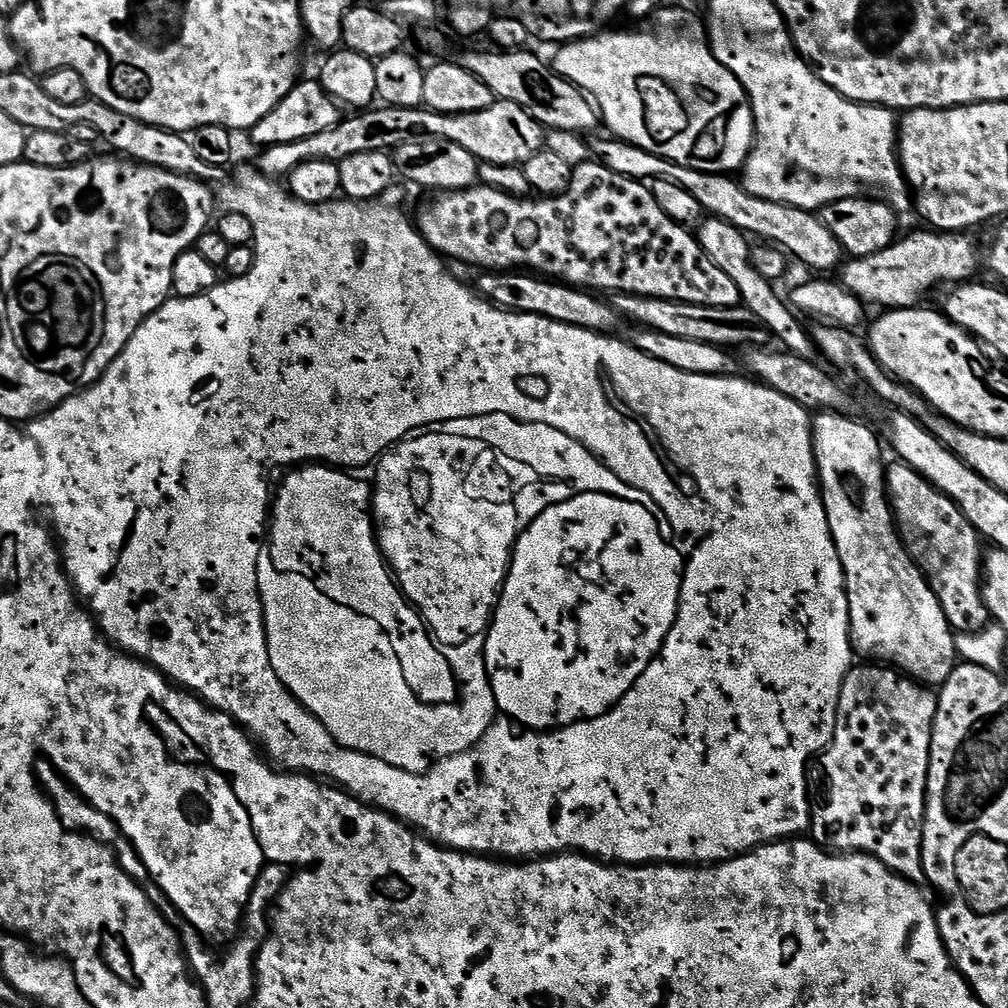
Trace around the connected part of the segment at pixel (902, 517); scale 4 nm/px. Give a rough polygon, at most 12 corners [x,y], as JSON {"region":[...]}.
{"region":[[908,464],[886,468],[904,549],[953,629],[983,628],[981,537]]}

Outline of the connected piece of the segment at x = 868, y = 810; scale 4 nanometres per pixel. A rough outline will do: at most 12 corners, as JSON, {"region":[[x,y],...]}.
{"region":[[854,666],[810,836],[925,883],[937,693]]}

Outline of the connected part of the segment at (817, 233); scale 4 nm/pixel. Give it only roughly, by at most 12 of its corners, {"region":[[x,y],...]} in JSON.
{"region":[[615,138],[604,168],[682,186],[709,217],[779,246],[815,273],[845,250],[813,211],[751,196],[719,176]]}

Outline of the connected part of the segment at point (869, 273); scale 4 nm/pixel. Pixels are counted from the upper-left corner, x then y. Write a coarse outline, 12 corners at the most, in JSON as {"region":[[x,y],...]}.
{"region":[[927,231],[849,259],[839,283],[865,305],[917,307],[975,277],[967,235]]}

